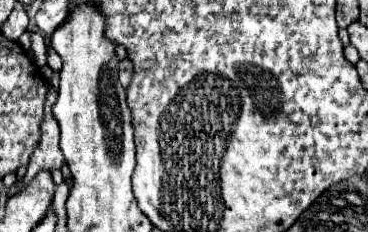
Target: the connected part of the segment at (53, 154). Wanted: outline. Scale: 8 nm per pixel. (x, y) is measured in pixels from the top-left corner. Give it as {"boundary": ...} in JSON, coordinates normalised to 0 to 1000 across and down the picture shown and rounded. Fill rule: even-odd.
{"boundary":[[[133,375],[133,409],[122,444],[122,504],[111,530],[111,608],[79,685],[63,797],[79,797],[106,737],[149,737],[149,728],[166,728],[177,703],[166,634],[160,634],[160,539],[139,487],[149,435],[155,435],[155,384]]]}

